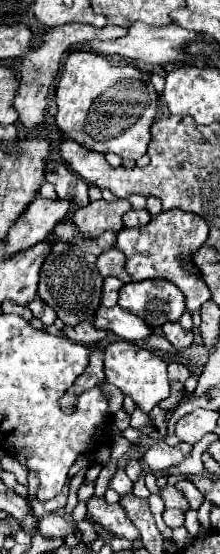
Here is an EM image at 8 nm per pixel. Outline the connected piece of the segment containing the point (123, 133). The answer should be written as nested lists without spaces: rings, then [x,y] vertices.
[[[73,51],[63,67],[61,79],[57,83],[55,91],[57,99],[57,115],[55,123],[61,129],[63,137],[77,141],[81,147],[97,153],[117,153],[123,159],[139,159],[141,155],[147,153],[147,145],[151,141],[151,123],[157,113],[159,105],[159,95],[155,93],[149,73],[143,73],[135,69],[133,65],[113,65],[107,61],[103,55],[91,53],[91,51]]]

